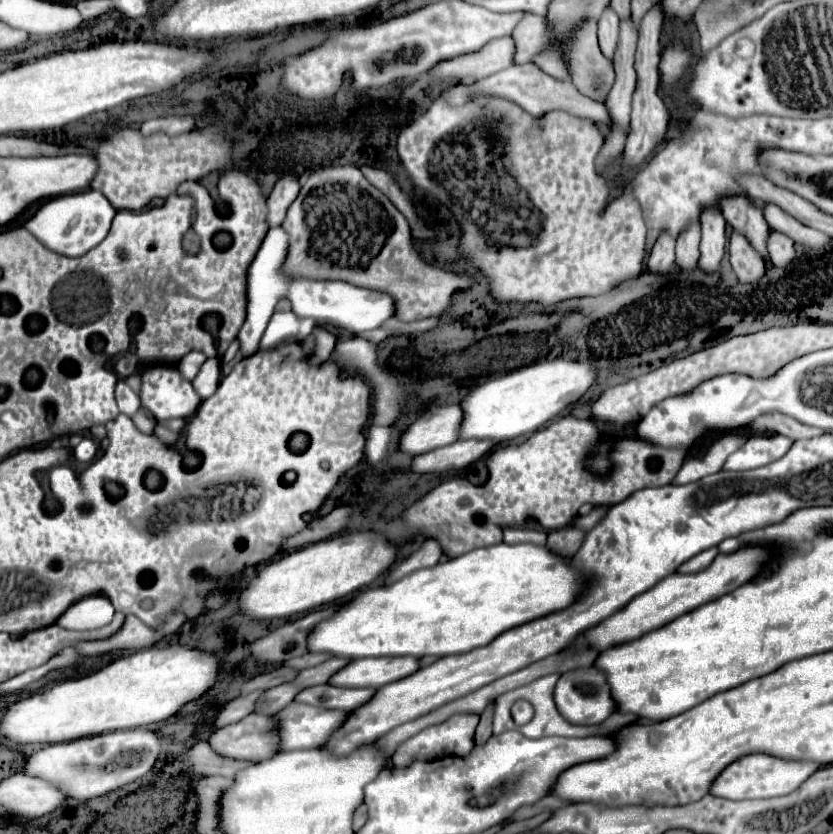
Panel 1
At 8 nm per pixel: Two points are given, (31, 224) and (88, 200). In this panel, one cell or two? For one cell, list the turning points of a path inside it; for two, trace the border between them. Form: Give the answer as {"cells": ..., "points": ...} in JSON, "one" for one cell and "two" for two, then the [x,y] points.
{"cells":"one","points":[[59,221]]}

